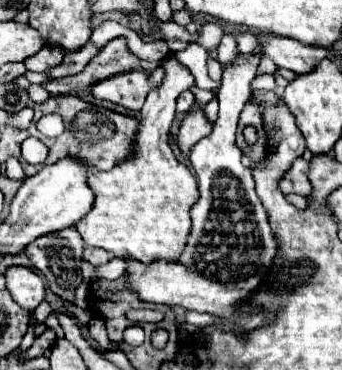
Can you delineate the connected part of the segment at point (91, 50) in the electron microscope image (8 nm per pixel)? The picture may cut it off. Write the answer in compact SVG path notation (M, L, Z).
M88 42L86 48L82 48L82 52L66 52L64 60L60 66L48 70L48 74L52 78L62 78L62 76L74 76L78 72L82 72L86 68L86 64L100 52L100 48L92 42Z

